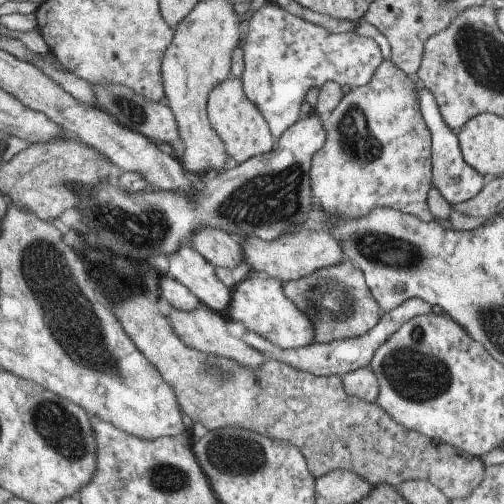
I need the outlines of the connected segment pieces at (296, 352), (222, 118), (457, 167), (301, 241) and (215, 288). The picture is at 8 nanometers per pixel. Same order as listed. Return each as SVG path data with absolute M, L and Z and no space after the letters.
M419 297L408 298L393 310L387 311L380 316L375 326L372 326L365 334L360 337L337 339L328 343L313 343L304 346L303 348L284 349L265 338L263 335L257 334L253 331L245 331L243 339L252 347L257 348L261 353L265 354L268 359L274 359L292 367L297 367L297 370L308 372L317 377L328 377L335 375L338 377L344 376L345 373L353 372L358 368L367 367L369 361L372 359L375 349L397 330L405 321L412 319L417 315L424 315L430 312L430 304L427 304Z
M231 77L212 90L208 102L208 115L213 128L225 141L228 153L238 164L273 150L275 138L272 135L272 127L258 106L251 102L244 92L243 79Z
M414 83L413 86L418 92L418 107L420 108L421 116L430 132L432 186L443 195L443 198L445 198L450 206L473 198L484 185L483 176L464 163L455 132L442 122L433 95L427 90L427 88L422 89L416 87Z
M295 229L292 233L285 233L283 237L266 241L260 236L253 235L246 241L240 240L242 246L242 262L248 268L256 270L259 274L279 279L284 283L309 276L317 269L333 266L344 260L339 239L323 230Z
M191 244L181 245L176 253L168 254L167 274L188 286L210 309L226 315L233 289L225 286L213 266Z

